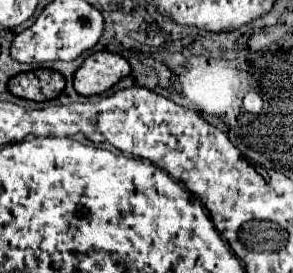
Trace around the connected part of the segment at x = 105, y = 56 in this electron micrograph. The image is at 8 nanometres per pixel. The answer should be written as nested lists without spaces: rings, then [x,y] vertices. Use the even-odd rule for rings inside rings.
[[[101,51],[101,53],[89,55],[83,61],[83,65],[75,71],[73,87],[79,95],[91,97],[91,95],[105,93],[129,73],[131,73],[131,67],[121,55]]]

